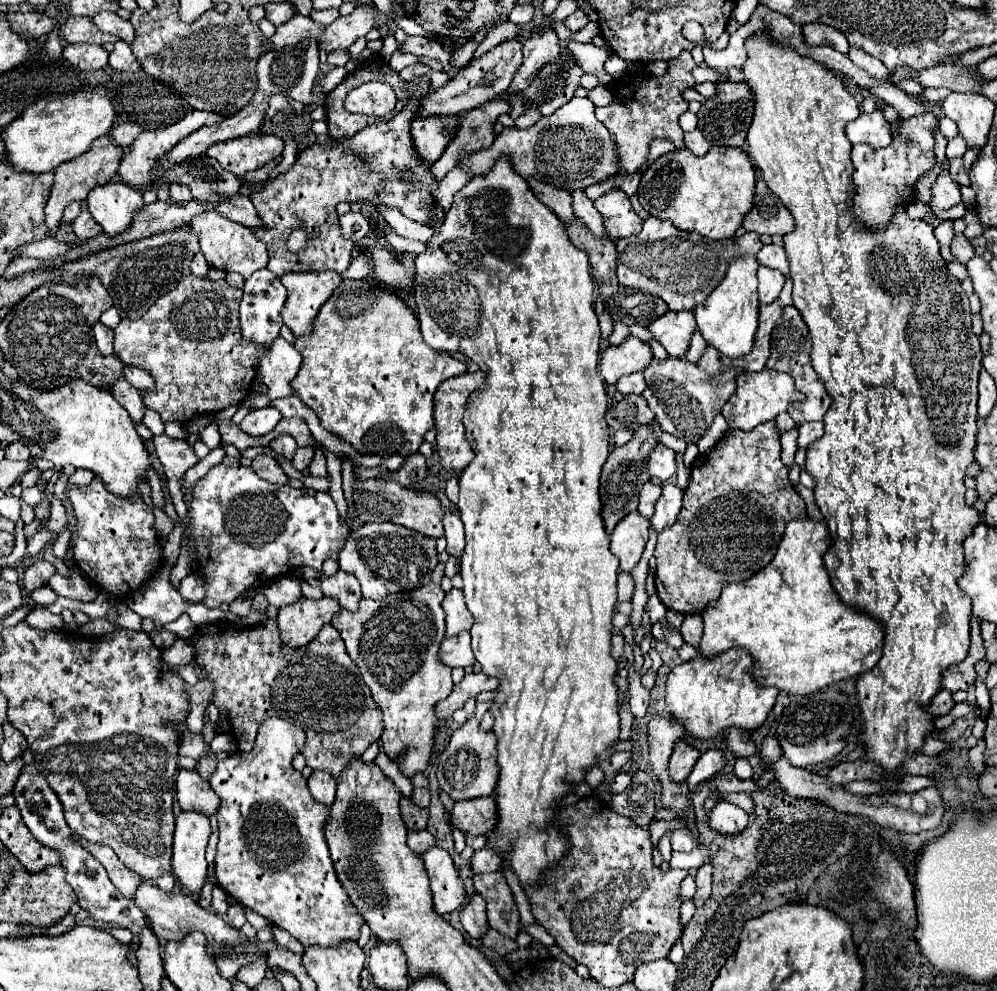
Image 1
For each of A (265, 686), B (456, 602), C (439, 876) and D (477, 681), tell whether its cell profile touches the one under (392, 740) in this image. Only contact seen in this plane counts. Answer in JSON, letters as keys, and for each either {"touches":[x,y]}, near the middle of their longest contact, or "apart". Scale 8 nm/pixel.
{"A":{"touches":[361,677]},"B":{"touches":[444,614]},"C":"apart","D":{"touches":[435,706]}}

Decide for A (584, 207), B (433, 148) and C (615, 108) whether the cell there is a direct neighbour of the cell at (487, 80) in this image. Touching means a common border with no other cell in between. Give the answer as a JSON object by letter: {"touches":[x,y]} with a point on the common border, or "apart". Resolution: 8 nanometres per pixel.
{"A":"apart","B":{"touches":[438,114]},"C":"apart"}

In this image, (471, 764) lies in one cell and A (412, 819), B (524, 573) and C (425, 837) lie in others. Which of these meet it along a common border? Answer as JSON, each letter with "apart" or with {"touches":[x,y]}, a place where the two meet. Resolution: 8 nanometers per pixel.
{"A":"apart","B":{"touches":[496,759]},"C":"apart"}

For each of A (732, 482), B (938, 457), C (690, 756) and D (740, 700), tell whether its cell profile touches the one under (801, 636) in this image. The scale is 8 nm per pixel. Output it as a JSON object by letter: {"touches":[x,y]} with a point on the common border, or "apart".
{"A":{"touches":[767,564]},"B":{"touches":[851,604]},"C":"apart","D":{"touches":[753,664]}}

